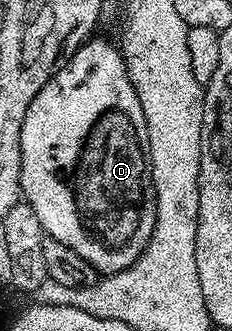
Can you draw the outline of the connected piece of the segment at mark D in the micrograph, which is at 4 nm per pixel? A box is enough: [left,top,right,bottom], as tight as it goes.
[21,38,155,274]

